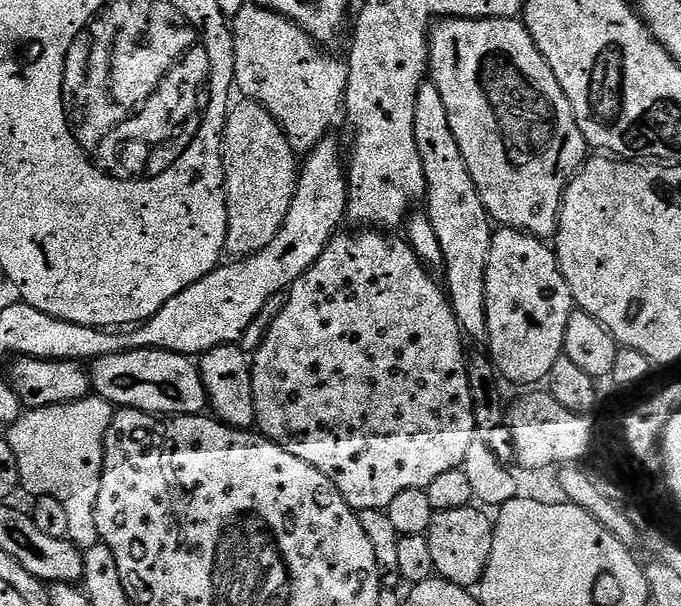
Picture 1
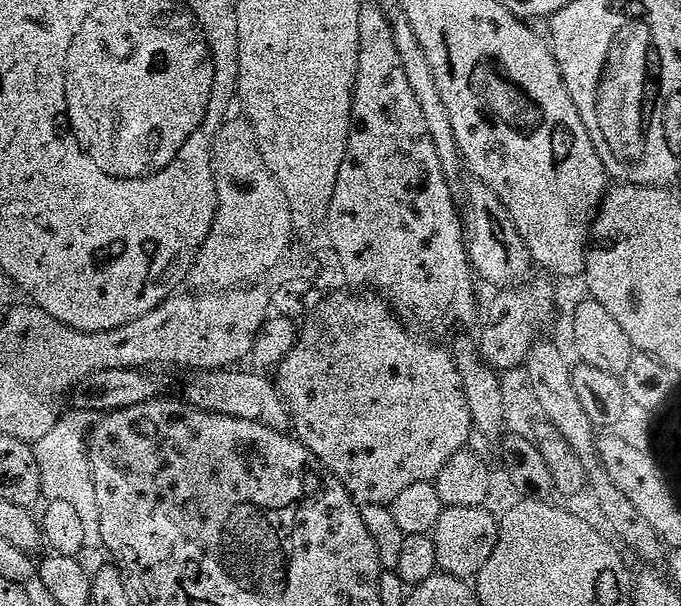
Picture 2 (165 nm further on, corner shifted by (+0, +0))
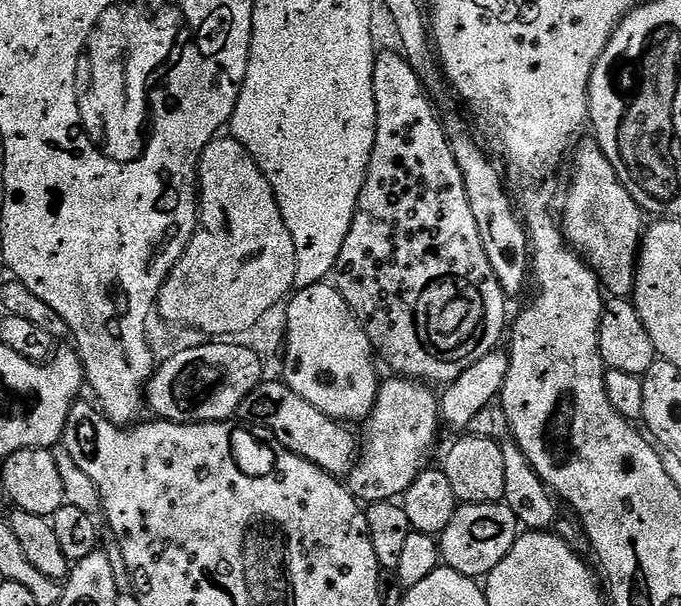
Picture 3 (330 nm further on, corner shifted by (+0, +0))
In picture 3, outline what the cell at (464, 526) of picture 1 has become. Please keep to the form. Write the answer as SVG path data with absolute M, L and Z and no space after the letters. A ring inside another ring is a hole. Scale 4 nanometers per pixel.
M503 502L498 504L460 504L454 518L450 518L450 526L446 526L446 530L441 532L438 537L440 555L443 563L447 567L453 568L458 574L473 578L487 578L494 570L494 566L498 566L498 562L502 562L502 558L506 558L506 554L510 554L510 546L514 546L516 537L520 535L521 531L522 526L518 522L518 518L514 518L514 510L510 510L508 504Z

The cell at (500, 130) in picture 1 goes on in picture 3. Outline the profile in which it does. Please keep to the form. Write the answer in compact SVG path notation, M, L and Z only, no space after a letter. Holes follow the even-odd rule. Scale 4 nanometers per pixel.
M585 139L579 145L575 156L576 177L573 178L572 185L568 188L568 197L564 200L564 220L562 216L564 239L568 241L572 251L578 253L584 263L600 277L600 283L609 297L631 297L636 287L636 266L640 255L640 242L646 231L645 213L640 203L630 194L630 190L622 186L614 166L610 166L610 162L604 156L604 151L600 149L595 139Z

